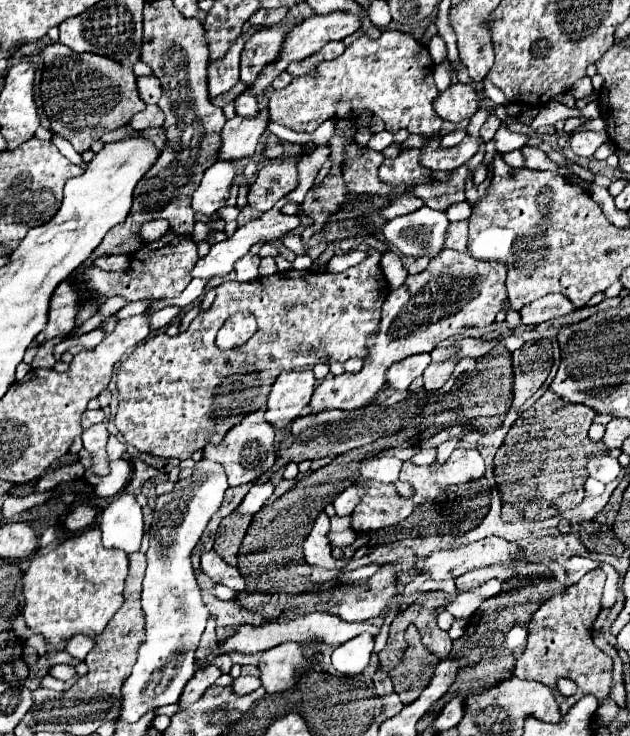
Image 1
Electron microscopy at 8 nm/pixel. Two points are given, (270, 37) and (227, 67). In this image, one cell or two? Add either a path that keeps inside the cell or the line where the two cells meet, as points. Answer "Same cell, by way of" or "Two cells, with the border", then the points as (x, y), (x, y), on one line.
Two cells, with the border (239, 80), (239, 63), (245, 43), (258, 30), (261, 30), (263, 27)

